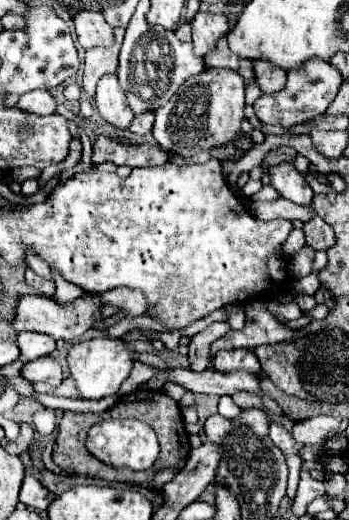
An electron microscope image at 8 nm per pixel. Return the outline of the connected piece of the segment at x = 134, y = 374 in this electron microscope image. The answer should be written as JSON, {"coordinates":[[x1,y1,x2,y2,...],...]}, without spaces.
{"coordinates":[[135,361,133,371,131,371,127,383,123,383,123,391,121,391,121,395,127,395,127,393,135,391,141,383,147,383,147,381,153,377,153,373,155,373,155,369,151,369,149,365,143,365,143,363]]}

